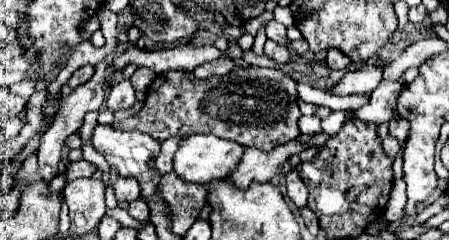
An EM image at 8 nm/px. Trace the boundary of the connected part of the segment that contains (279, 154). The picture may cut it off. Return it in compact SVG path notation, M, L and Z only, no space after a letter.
M317 134L309 144L303 142L287 142L285 146L277 146L273 152L261 152L257 148L247 148L245 158L241 160L241 166L229 176L231 182L245 190L253 180L257 182L271 182L275 176L281 174L283 164L289 160L291 154L299 154L307 146L323 146L327 142L327 134Z

